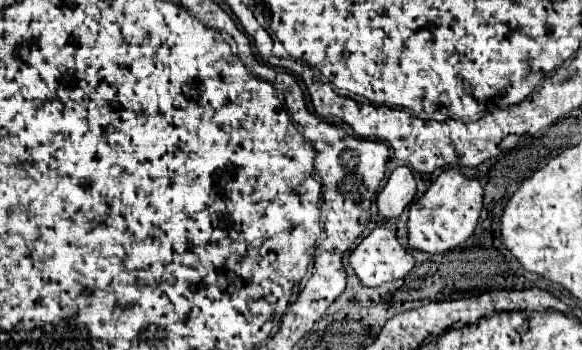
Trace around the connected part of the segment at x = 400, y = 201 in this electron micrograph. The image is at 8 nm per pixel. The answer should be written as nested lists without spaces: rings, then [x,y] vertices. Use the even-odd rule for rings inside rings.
[[[400,166],[396,168],[386,186],[380,190],[378,194],[378,210],[382,216],[386,218],[394,218],[394,216],[400,216],[402,210],[414,200],[416,196],[416,180],[414,176],[410,176],[412,168],[408,166]]]

